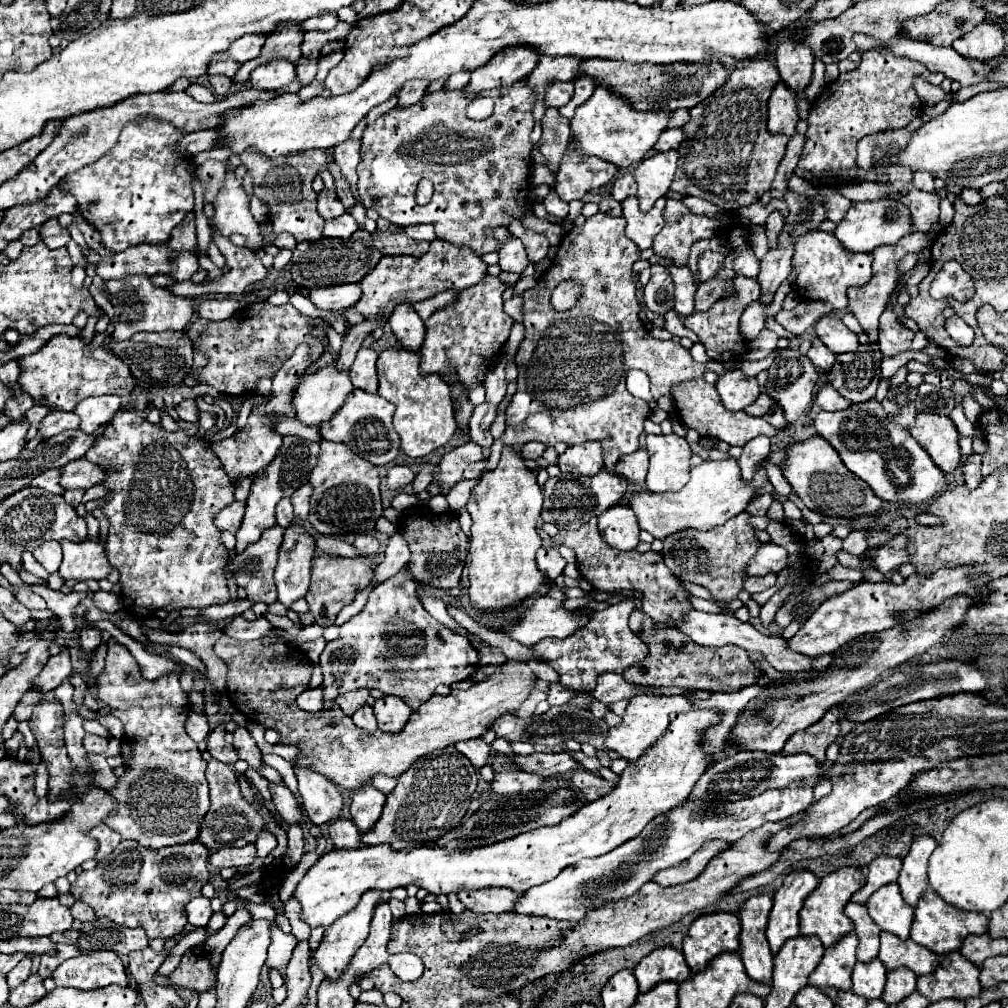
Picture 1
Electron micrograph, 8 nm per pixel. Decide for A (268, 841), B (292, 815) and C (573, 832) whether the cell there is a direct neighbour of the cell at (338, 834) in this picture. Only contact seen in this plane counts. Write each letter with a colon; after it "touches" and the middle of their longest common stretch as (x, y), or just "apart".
A: apart
B: apart
C: touches (348, 849)

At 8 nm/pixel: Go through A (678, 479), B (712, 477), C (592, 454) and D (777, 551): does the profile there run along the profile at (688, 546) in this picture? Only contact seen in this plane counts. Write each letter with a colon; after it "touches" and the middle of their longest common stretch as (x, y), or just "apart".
A: apart
B: touches (704, 529)
C: apart
D: touches (751, 560)

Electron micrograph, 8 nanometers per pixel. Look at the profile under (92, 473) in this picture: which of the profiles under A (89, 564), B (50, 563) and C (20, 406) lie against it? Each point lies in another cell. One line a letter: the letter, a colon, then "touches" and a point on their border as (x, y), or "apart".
A: apart
B: apart
C: apart

